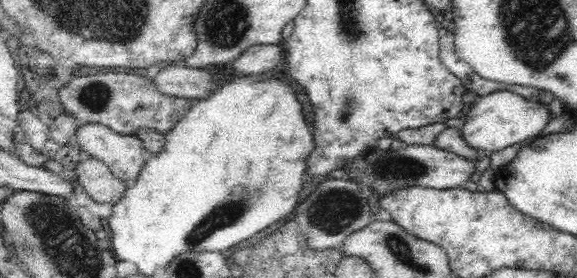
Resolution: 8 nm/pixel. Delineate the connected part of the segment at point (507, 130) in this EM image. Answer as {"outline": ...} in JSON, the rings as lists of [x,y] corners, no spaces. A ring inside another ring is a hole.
{"outline":[[[493,92],[493,94],[477,98],[473,104],[465,109],[462,117],[464,122],[459,129],[463,141],[478,152],[489,155],[499,152],[507,146],[513,146],[513,144],[526,145],[538,139],[545,124],[549,122],[549,111],[545,103],[527,100],[515,92]]]}

